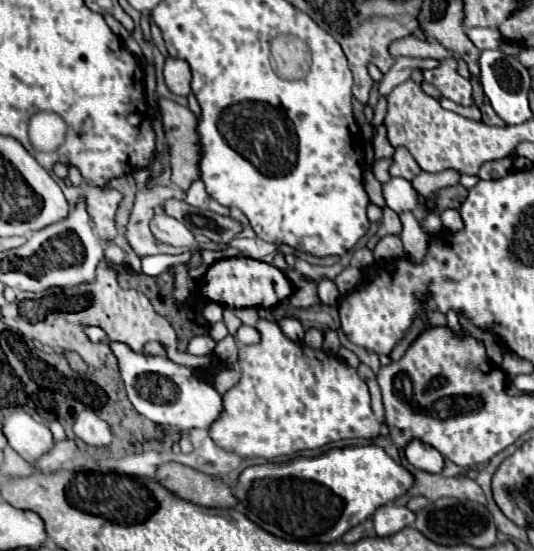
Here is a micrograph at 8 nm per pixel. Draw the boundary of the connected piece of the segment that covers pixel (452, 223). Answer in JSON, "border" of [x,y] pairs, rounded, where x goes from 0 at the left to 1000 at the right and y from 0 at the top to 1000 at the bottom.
{"border":[[[833,381],[833,385],[822,385],[822,388],[830,396],[830,410],[833,410],[837,421],[841,421],[841,414],[852,414],[852,423],[863,417],[867,399],[860,396],[860,385],[856,381]]]}

